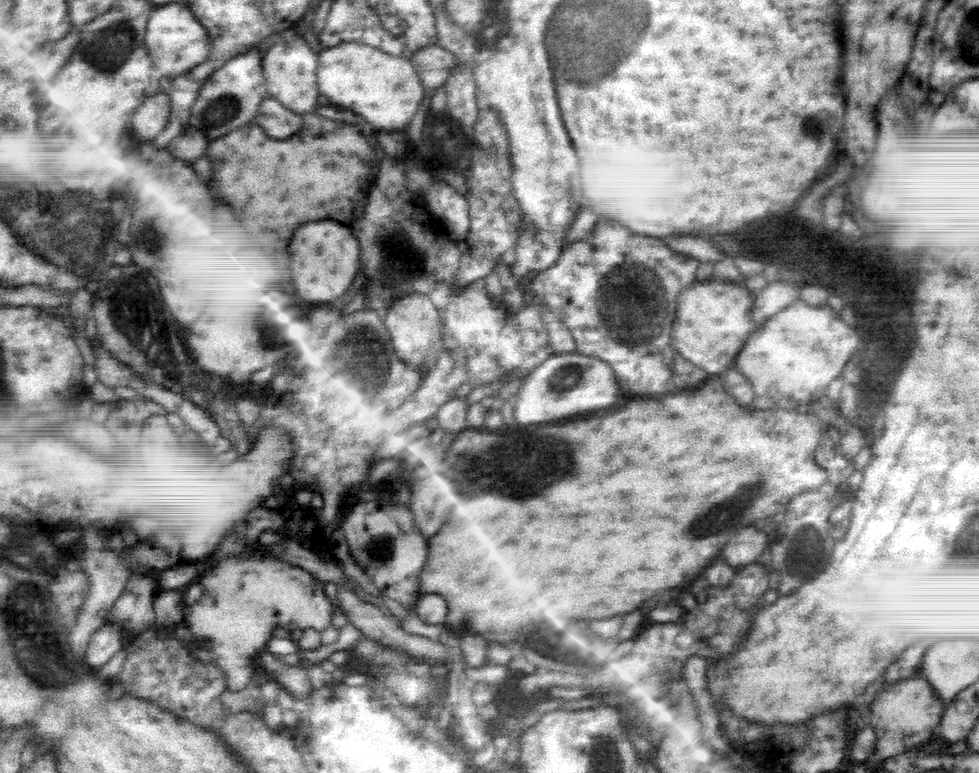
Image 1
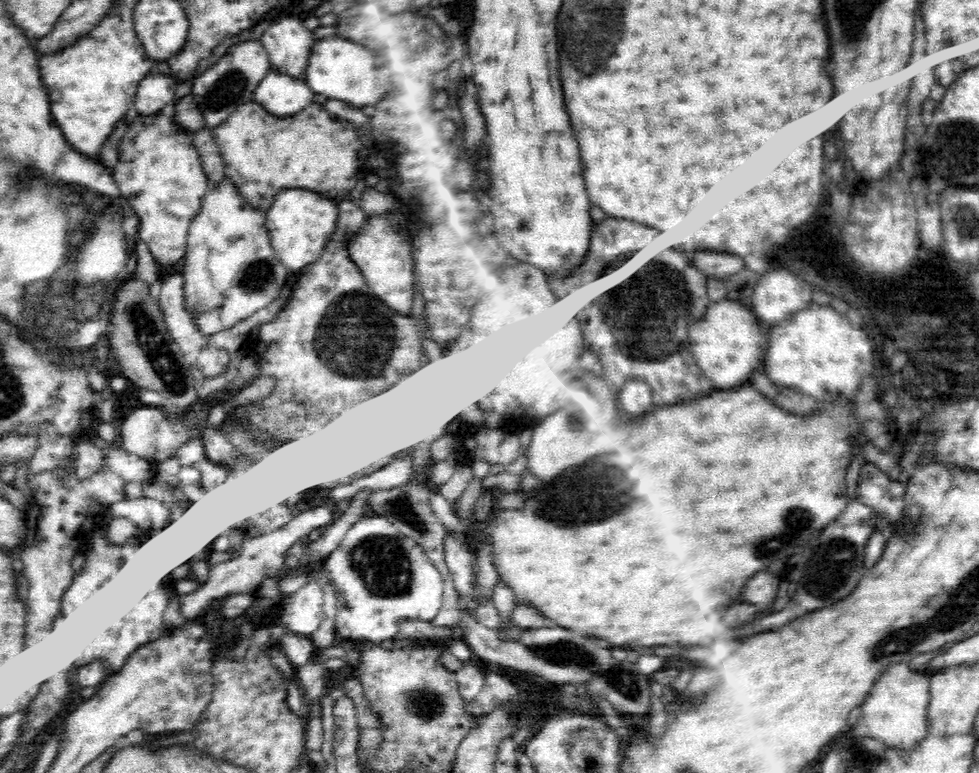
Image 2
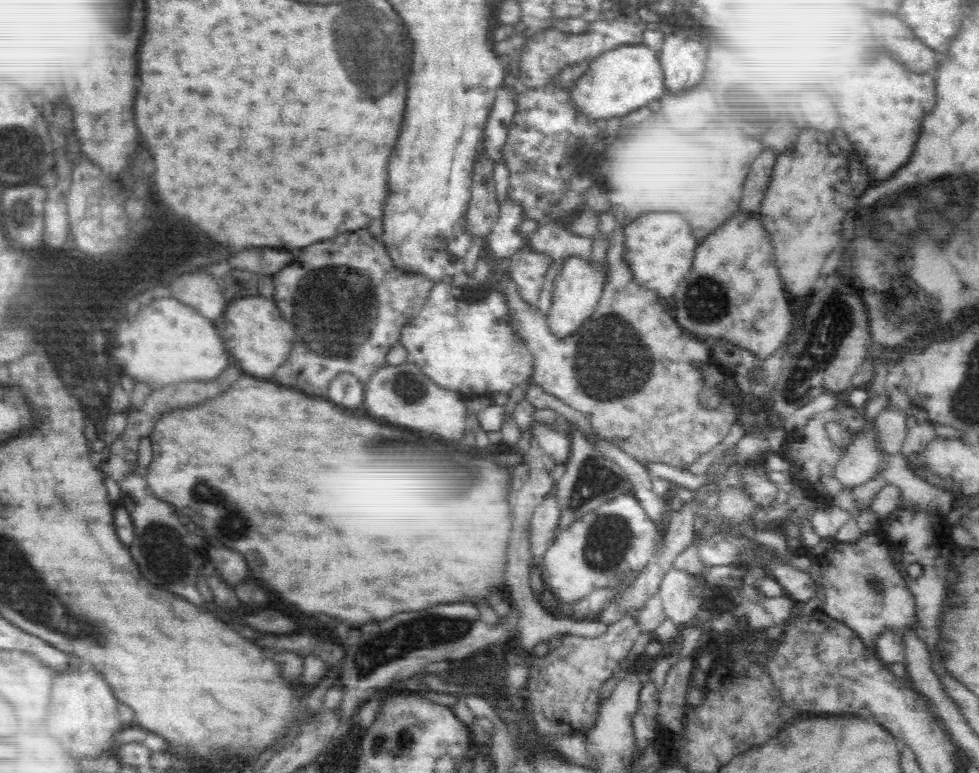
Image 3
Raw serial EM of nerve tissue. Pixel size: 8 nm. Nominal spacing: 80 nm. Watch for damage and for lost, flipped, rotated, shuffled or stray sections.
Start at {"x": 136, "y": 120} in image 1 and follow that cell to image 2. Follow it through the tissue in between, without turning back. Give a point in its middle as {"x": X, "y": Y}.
{"x": 157, "y": 90}

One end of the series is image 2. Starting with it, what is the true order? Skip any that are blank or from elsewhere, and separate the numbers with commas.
2, 3, 1

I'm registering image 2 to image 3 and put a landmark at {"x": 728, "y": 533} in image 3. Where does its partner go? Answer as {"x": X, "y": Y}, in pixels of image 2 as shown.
{"x": 263, "y": 555}

